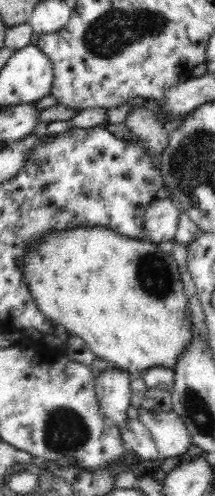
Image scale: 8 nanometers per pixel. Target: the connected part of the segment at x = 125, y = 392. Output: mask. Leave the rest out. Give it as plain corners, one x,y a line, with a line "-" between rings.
108,366
95,377
95,388
101,411
120,428
128,419
126,408
131,405
131,381
129,371

